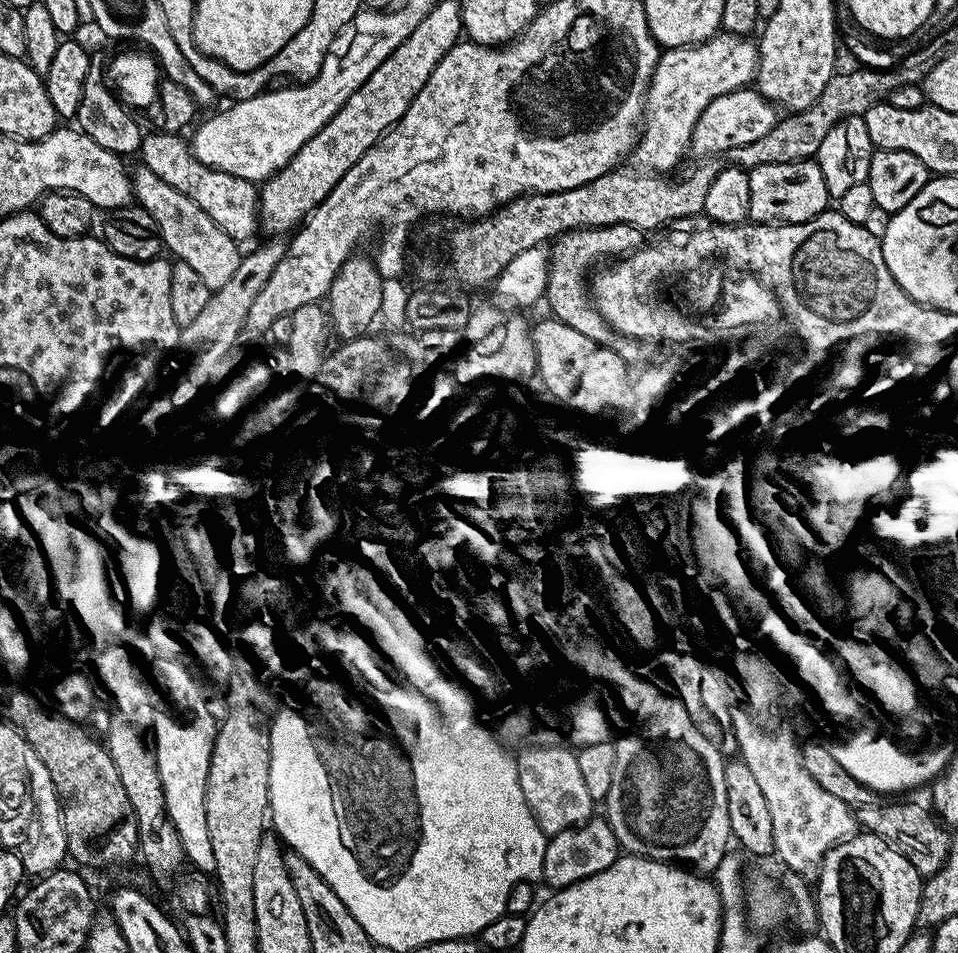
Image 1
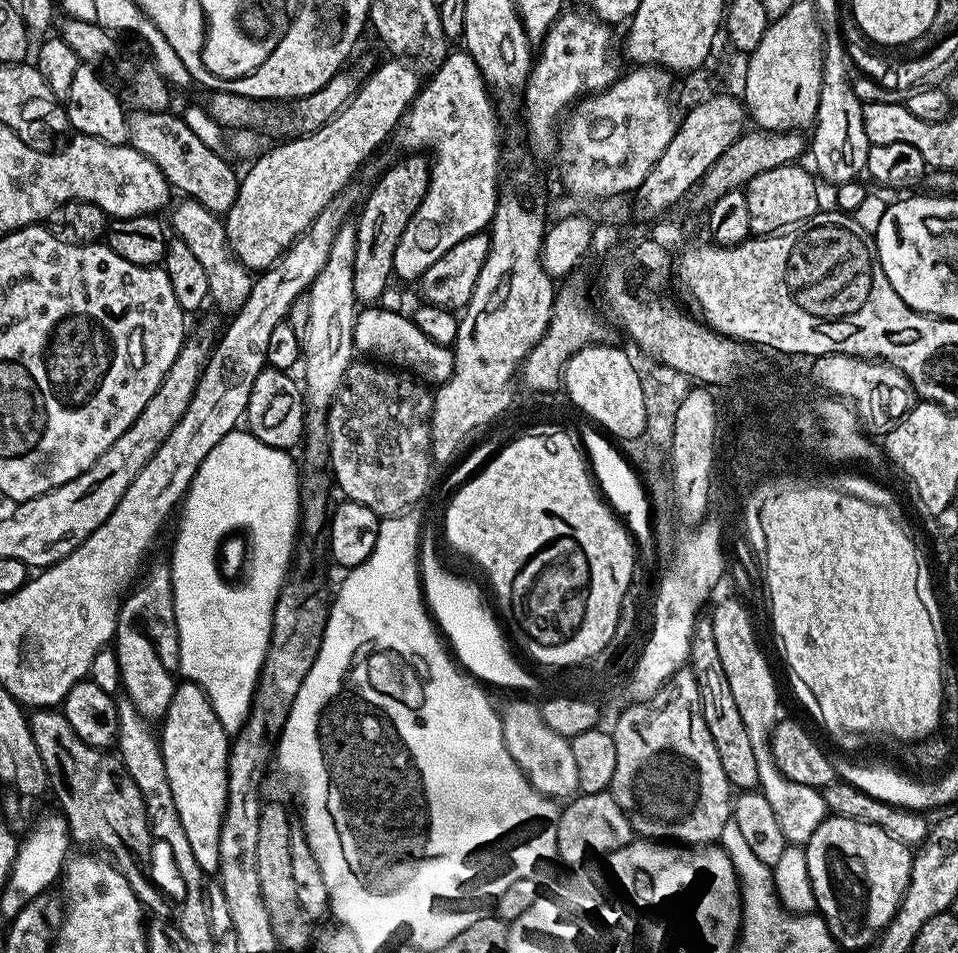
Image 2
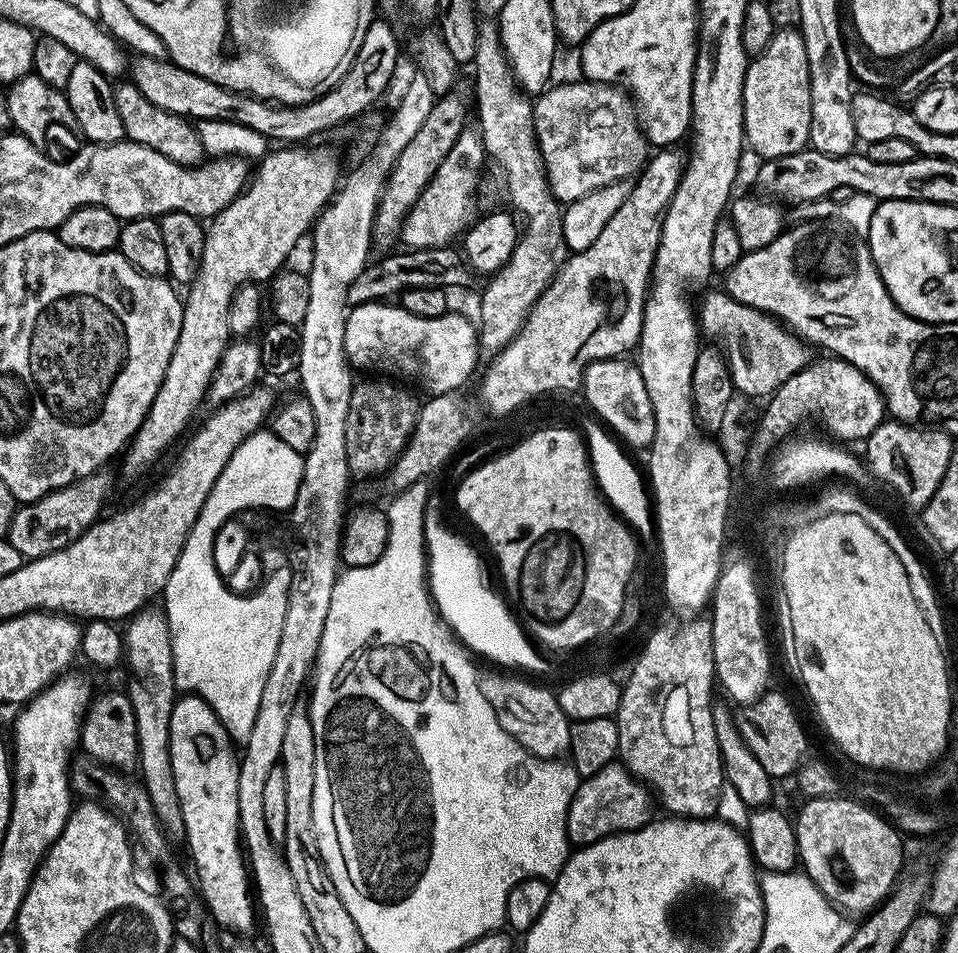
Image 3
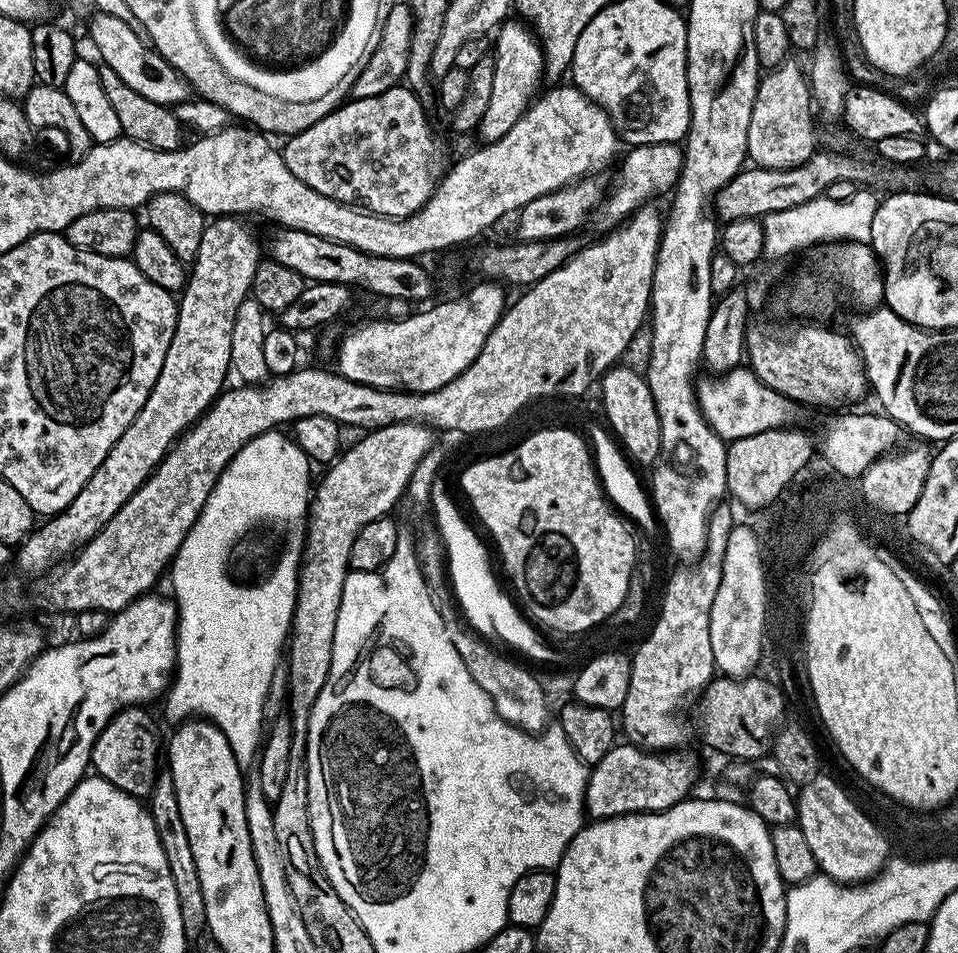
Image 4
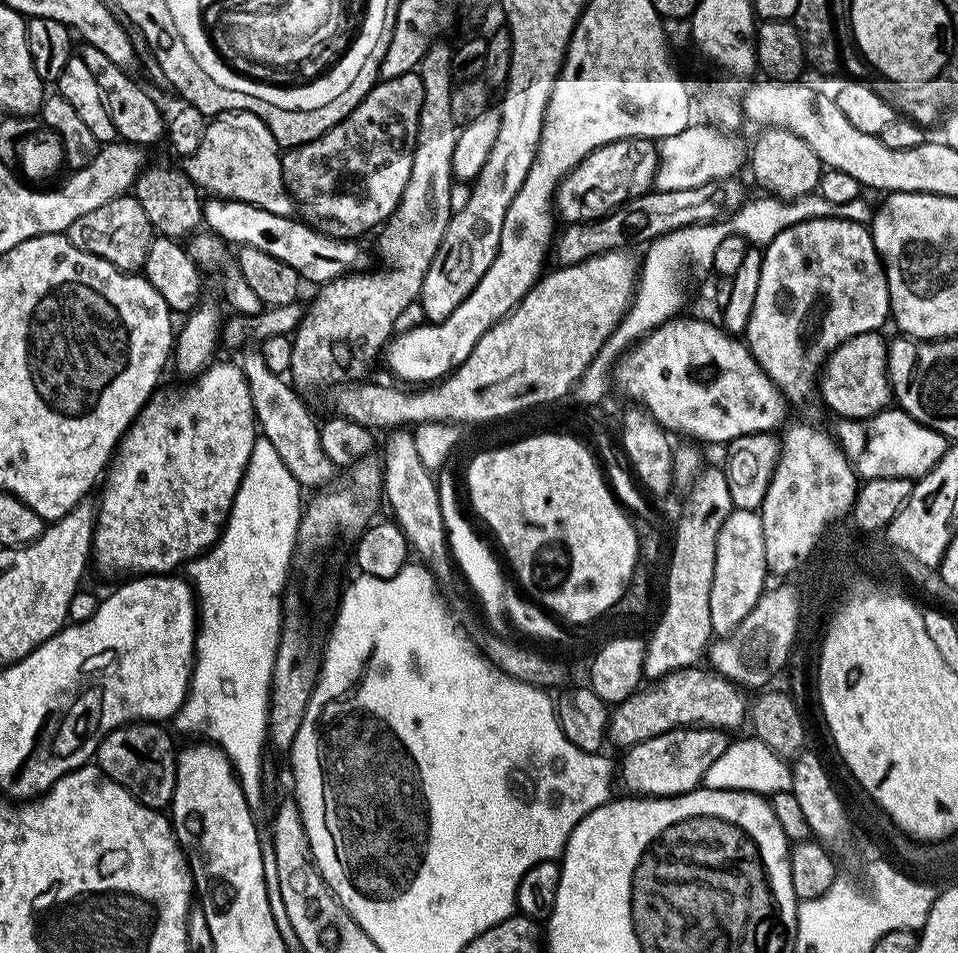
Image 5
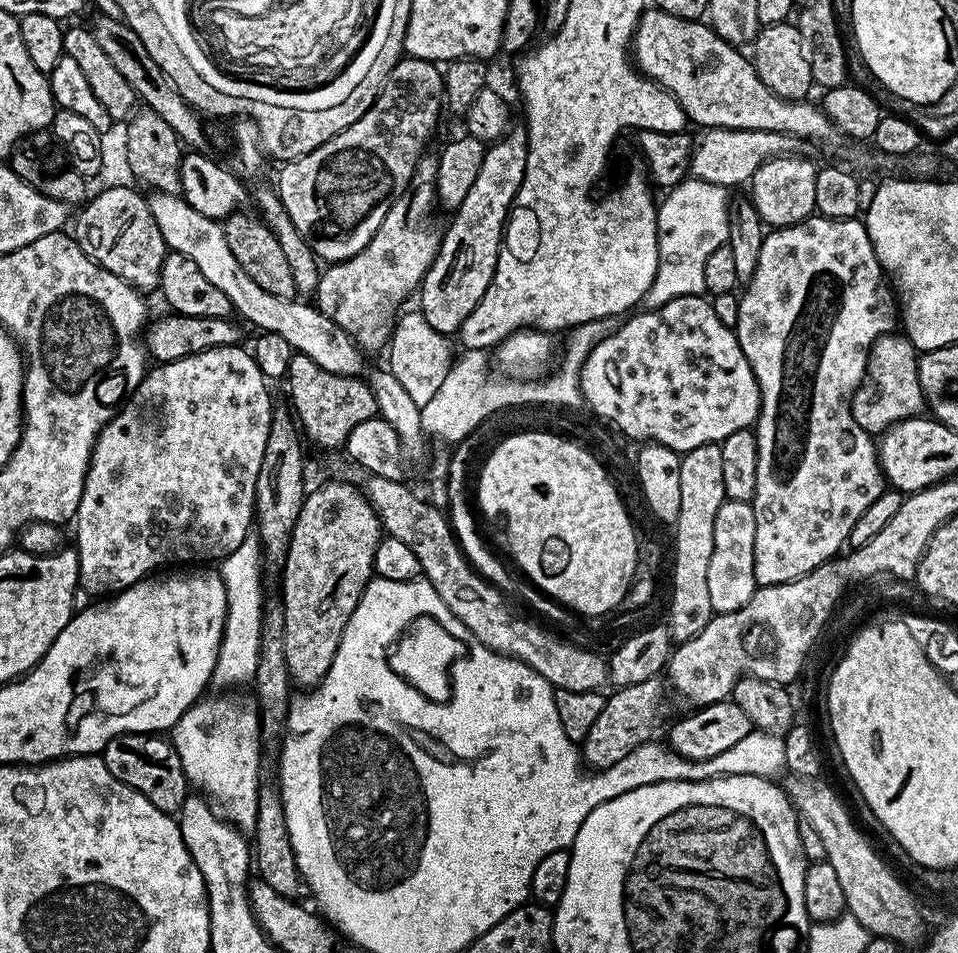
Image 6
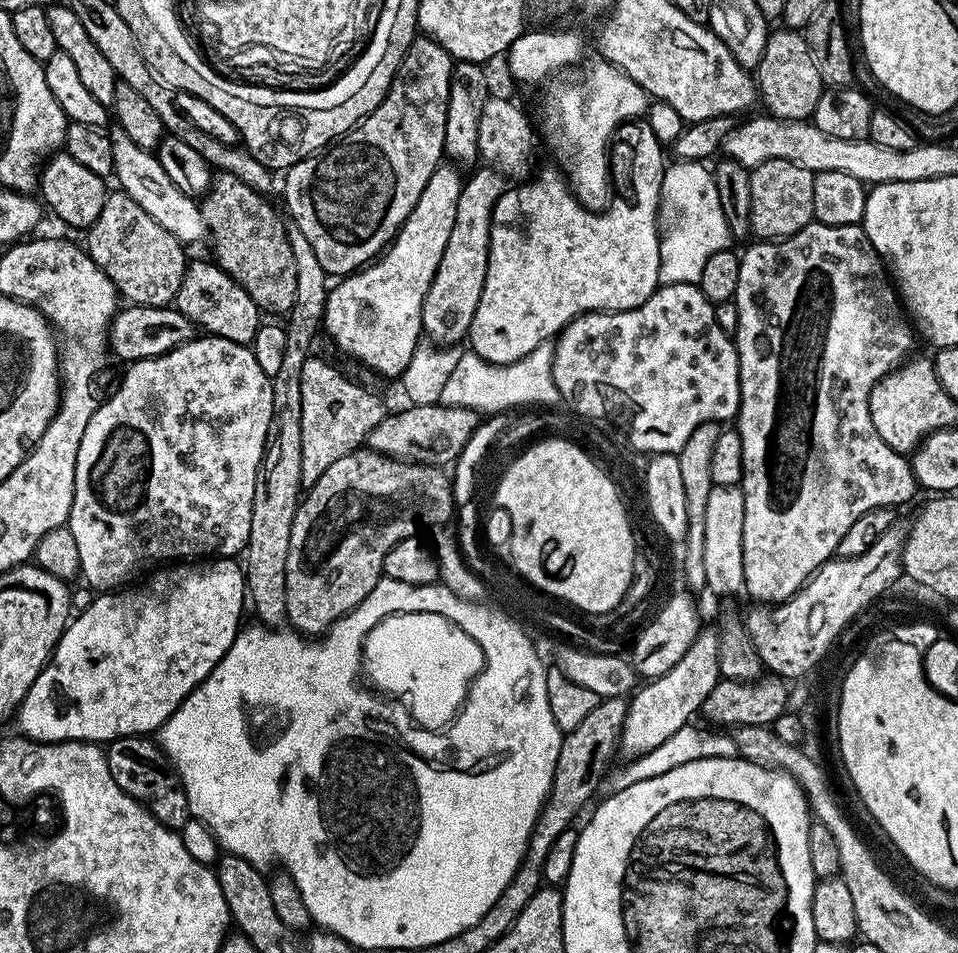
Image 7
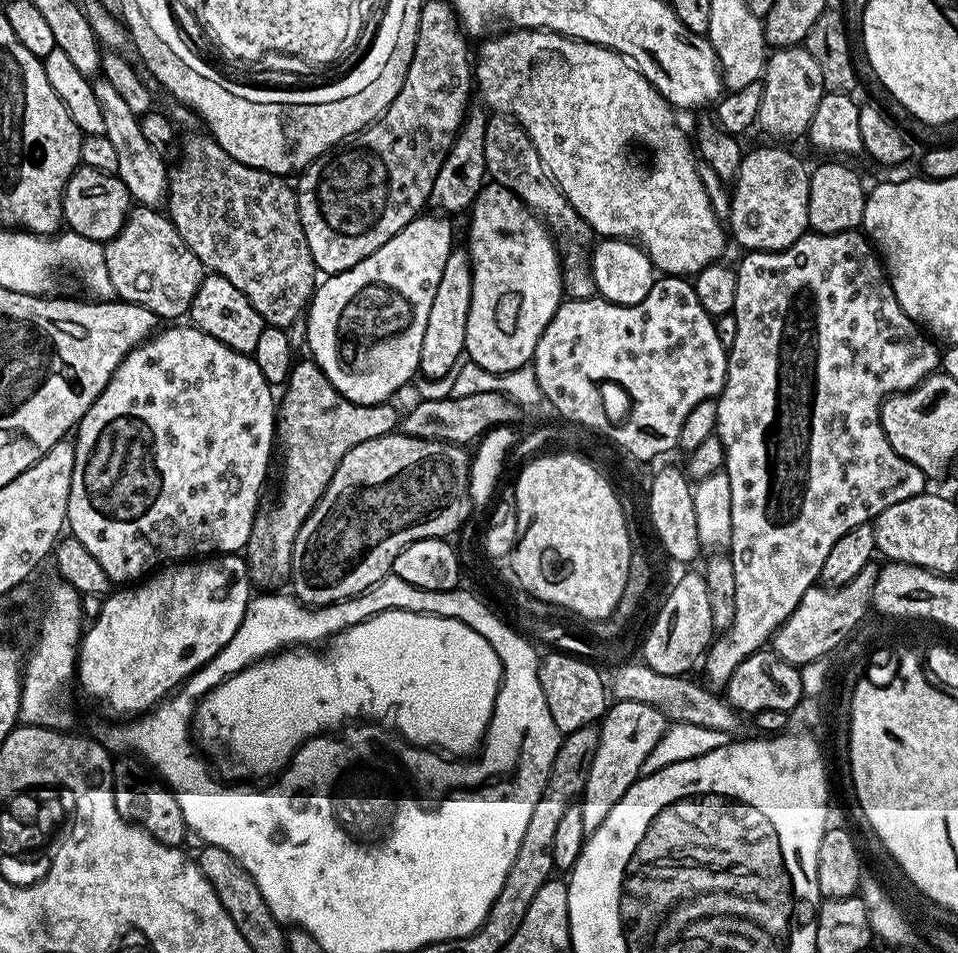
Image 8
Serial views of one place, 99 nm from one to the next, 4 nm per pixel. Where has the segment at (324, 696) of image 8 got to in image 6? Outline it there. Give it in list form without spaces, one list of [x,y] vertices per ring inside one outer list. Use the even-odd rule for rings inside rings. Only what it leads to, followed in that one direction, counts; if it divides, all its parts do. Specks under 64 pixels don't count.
[[[427,618],[413,620],[401,636],[404,637],[388,656],[387,667],[412,688],[418,689],[426,699],[433,702],[447,700],[452,691],[452,666],[462,656],[461,641],[455,640],[437,620]]]

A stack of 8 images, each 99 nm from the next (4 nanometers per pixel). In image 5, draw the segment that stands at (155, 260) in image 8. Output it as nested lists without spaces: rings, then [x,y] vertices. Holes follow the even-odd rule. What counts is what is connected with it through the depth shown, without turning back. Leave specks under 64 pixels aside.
[[[125,194],[98,206],[98,210],[90,210],[90,214],[82,214],[82,218],[68,227],[66,235],[71,244],[78,246],[78,250],[106,258],[106,262],[110,262],[121,272],[136,274],[143,269],[154,233],[150,218],[146,218],[135,195]]]

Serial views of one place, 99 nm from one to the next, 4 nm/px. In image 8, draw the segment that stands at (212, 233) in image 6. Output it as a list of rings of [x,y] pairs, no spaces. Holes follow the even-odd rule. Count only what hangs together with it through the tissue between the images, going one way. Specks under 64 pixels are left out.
[[[102,78],[97,79],[92,85],[94,94],[98,94],[98,106],[102,106],[102,122],[104,123],[104,136],[110,138],[115,152],[118,154],[118,170],[115,175],[126,186],[133,201],[140,206],[156,206],[167,197],[168,173],[166,161],[146,143],[142,135],[140,117],[136,116],[130,106],[117,94],[114,86]]]

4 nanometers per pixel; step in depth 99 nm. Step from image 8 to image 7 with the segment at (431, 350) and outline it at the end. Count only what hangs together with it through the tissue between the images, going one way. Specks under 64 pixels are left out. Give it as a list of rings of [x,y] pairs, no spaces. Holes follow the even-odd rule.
[[[487,166],[477,167],[476,170],[472,177],[464,180],[464,189],[458,198],[458,210],[454,214],[454,230],[450,230],[450,242],[446,242],[446,250],[442,250],[442,262],[438,262],[434,282],[430,282],[430,290],[422,306],[423,335],[437,345],[459,345],[467,337],[474,322],[474,310],[478,310],[478,298],[482,298],[482,286],[486,282],[492,215],[498,198],[502,198],[506,190],[506,177]]]

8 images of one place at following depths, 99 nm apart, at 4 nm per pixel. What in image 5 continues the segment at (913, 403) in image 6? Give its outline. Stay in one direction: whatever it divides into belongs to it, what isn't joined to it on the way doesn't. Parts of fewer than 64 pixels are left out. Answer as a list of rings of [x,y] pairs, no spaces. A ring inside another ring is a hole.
[[[879,331],[858,334],[850,338],[828,355],[824,367],[818,377],[818,396],[824,399],[824,404],[837,417],[845,420],[865,420],[874,414],[884,411],[893,403],[892,386],[888,382],[888,346],[889,341],[880,337]]]

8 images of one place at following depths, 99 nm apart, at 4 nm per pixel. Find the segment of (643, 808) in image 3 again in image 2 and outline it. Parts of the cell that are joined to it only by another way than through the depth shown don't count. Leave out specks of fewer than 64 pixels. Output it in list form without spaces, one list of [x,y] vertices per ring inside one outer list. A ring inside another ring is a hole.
[[[611,791],[586,794],[580,792],[559,809],[556,818],[556,858],[562,865],[583,866],[593,858],[609,856],[614,850],[632,843],[634,833],[622,806],[614,802]]]

